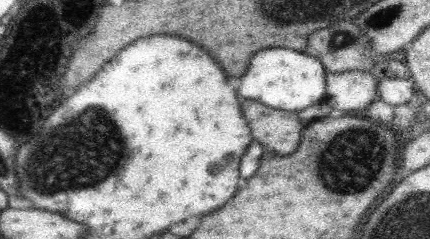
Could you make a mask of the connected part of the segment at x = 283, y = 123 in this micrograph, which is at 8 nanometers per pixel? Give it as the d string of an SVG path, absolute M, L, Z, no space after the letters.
M241 99L241 114L247 120L252 140L273 155L287 156L297 149L303 125L296 112L275 110L257 100Z

